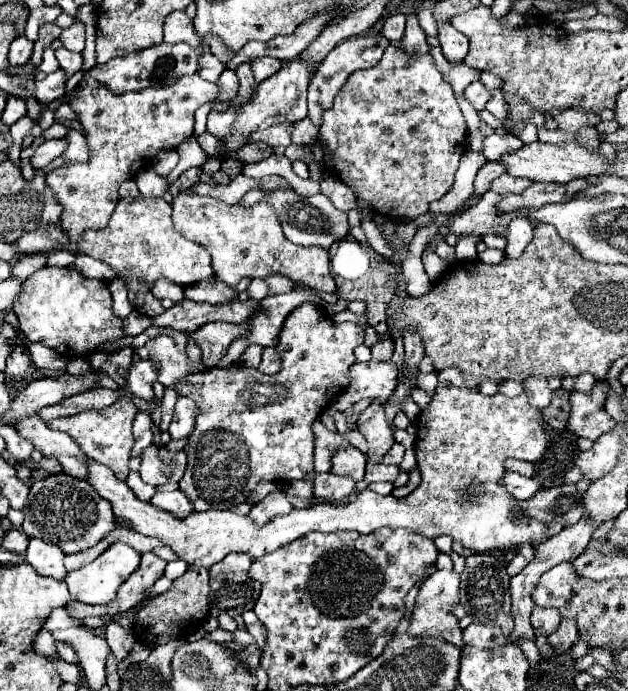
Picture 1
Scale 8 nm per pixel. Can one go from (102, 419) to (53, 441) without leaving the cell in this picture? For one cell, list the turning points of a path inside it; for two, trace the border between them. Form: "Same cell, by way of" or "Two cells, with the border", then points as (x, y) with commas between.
Two cells, with the border (47, 423), (51, 430), (64, 432), (72, 436), (75, 442), (79, 443), (88, 459)

